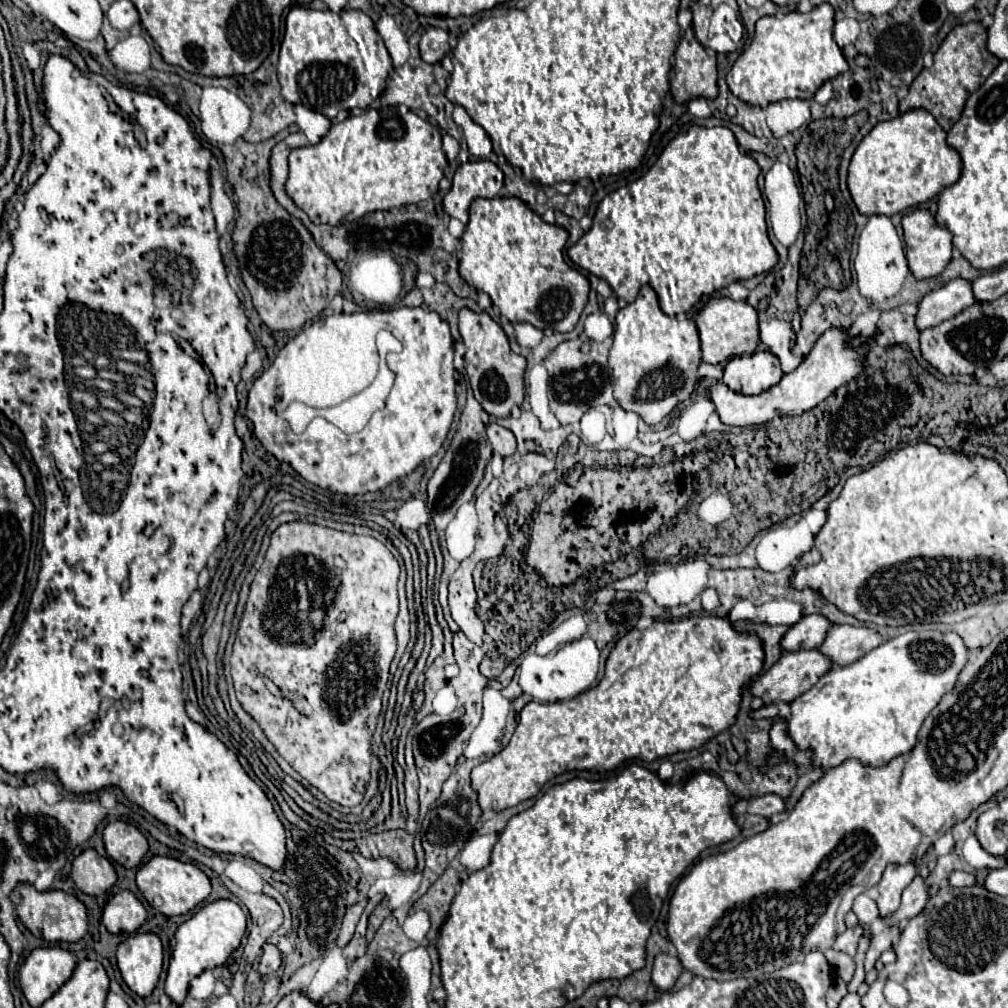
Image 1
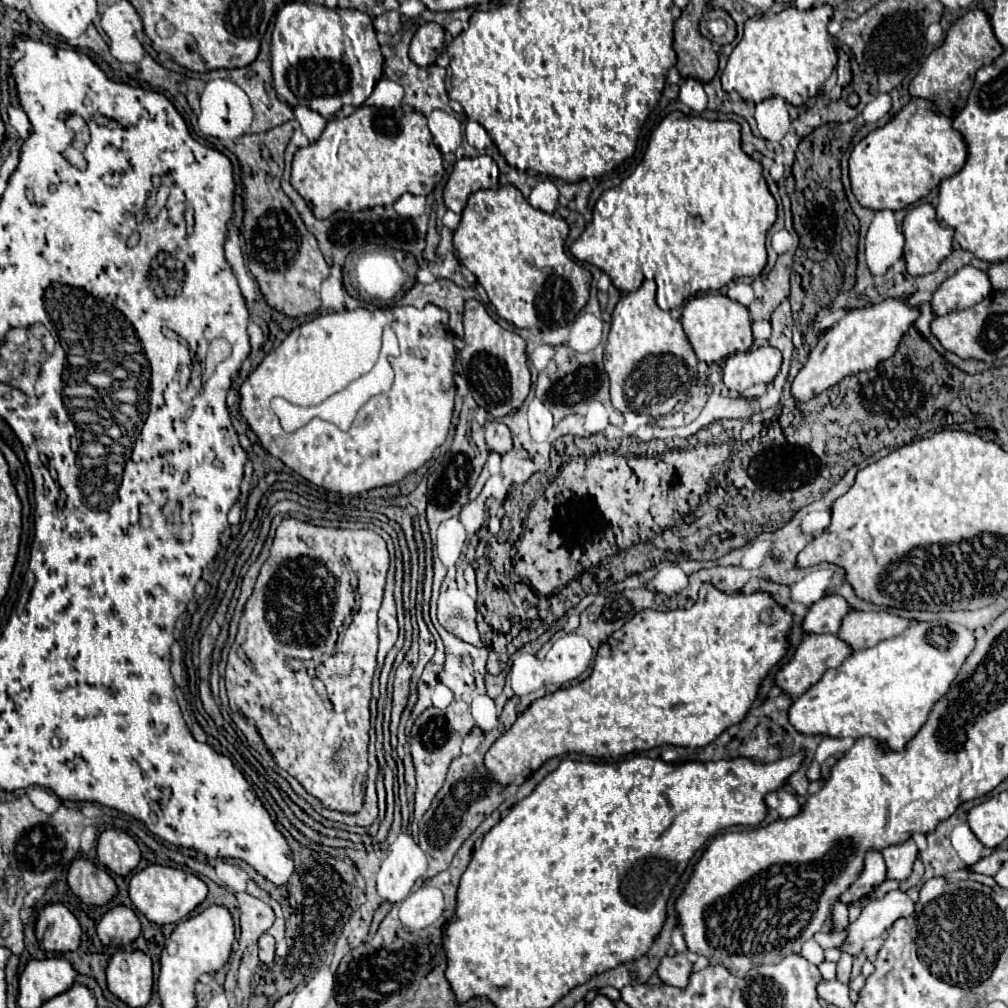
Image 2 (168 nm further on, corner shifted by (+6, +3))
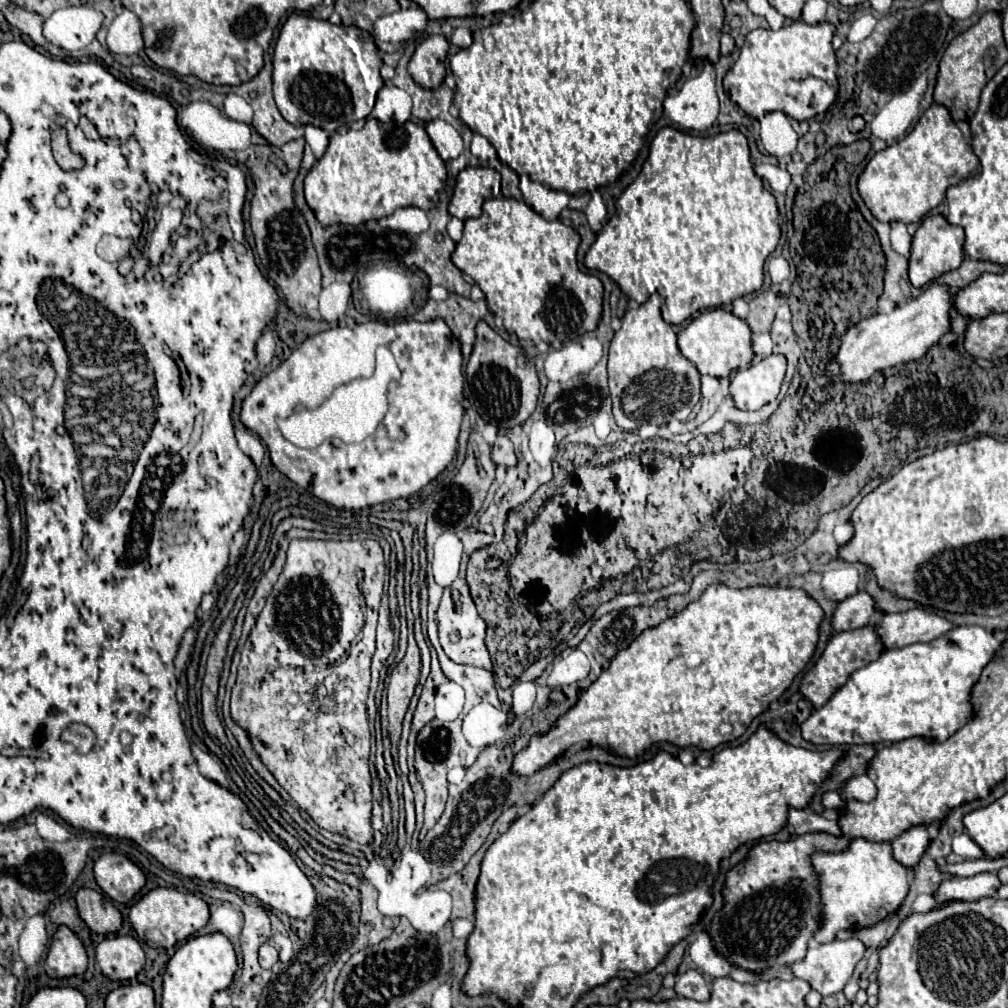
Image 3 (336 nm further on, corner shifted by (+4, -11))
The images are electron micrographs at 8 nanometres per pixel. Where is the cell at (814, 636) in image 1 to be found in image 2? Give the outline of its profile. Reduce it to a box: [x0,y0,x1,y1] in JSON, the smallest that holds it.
[804,594,852,634]

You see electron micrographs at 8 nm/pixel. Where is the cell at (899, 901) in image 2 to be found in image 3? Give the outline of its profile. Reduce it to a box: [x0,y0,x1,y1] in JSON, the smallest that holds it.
[792,938,866,996]

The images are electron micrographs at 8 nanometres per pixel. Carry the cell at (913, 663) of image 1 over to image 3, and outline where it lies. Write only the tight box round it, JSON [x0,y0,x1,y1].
[802,626,1000,746]

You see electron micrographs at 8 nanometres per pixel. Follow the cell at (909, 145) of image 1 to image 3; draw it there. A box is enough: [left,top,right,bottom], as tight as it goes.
[858,104,980,222]

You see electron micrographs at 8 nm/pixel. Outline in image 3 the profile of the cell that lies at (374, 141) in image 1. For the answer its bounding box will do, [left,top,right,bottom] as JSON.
[304,118,446,228]

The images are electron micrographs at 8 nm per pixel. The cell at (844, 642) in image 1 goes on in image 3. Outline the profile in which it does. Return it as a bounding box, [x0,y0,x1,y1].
[874,610,952,648]

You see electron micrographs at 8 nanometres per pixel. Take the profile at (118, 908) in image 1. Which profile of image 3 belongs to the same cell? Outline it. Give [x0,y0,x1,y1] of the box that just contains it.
[96,936,144,980]

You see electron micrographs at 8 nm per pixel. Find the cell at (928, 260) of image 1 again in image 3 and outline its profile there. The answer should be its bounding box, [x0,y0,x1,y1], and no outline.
[910,216,964,288]

